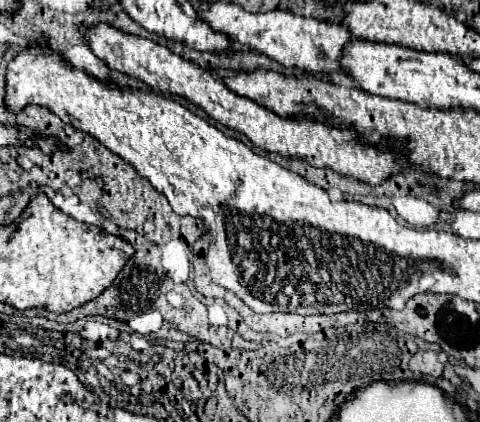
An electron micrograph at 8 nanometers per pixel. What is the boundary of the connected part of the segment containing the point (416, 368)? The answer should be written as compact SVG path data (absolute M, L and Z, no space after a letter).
M418 350L410 358L410 370L416 372L416 374L422 374L422 376L438 378L442 374L442 362L440 362L436 352L432 352L432 350L422 352L422 350Z

